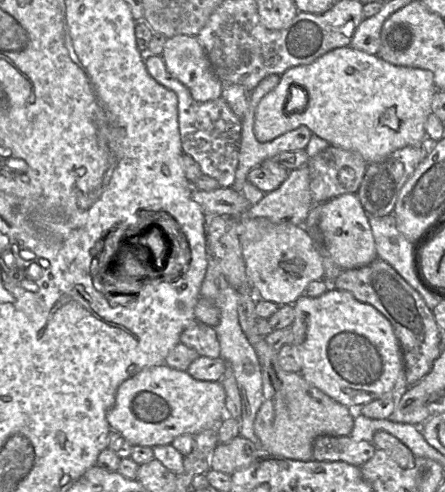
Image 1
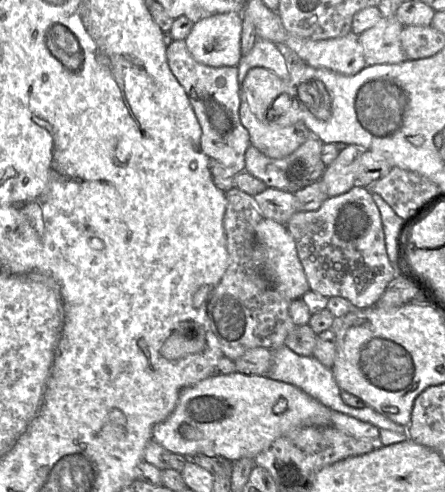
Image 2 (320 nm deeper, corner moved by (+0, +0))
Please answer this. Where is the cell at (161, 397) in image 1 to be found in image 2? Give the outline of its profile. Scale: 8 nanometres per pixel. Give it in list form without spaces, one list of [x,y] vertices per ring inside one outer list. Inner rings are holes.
[[[236,371],[231,374],[213,374],[192,386],[182,389],[179,394],[178,402],[172,413],[164,421],[153,427],[151,440],[154,440],[156,443],[163,446],[170,453],[182,454],[185,457],[193,457],[196,454],[206,454],[208,456],[218,455],[234,462],[243,457],[255,458],[261,451],[268,448],[279,437],[304,427],[331,427],[358,439],[378,440],[380,433],[380,429],[375,425],[329,408],[291,384],[273,380],[266,375],[247,375]]]

